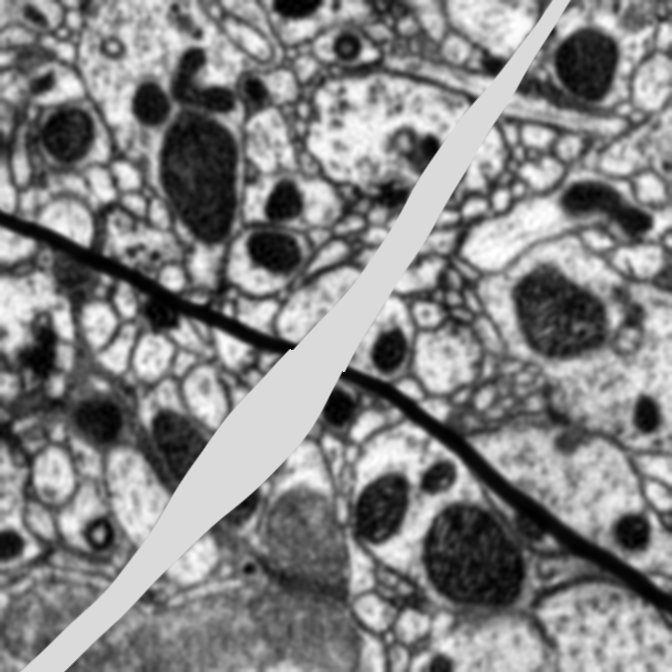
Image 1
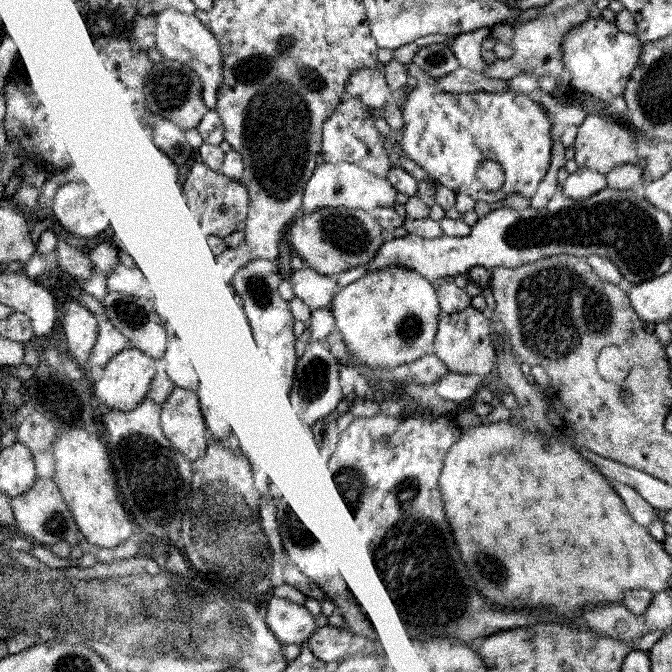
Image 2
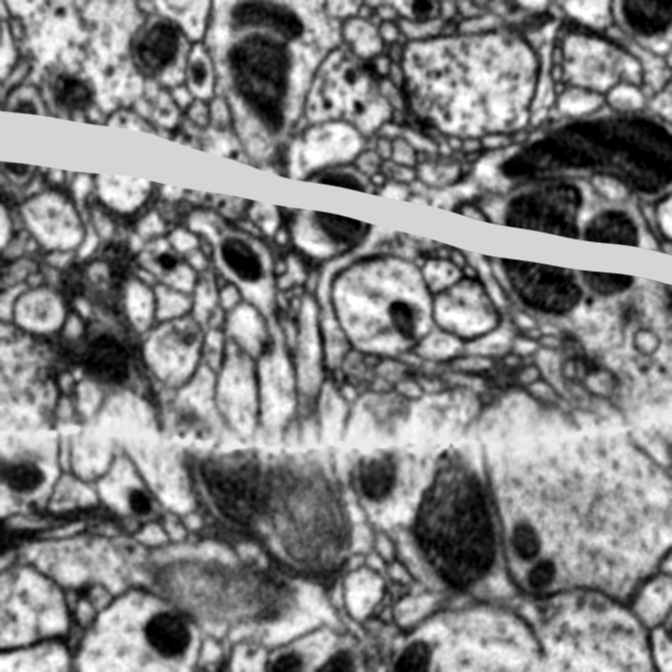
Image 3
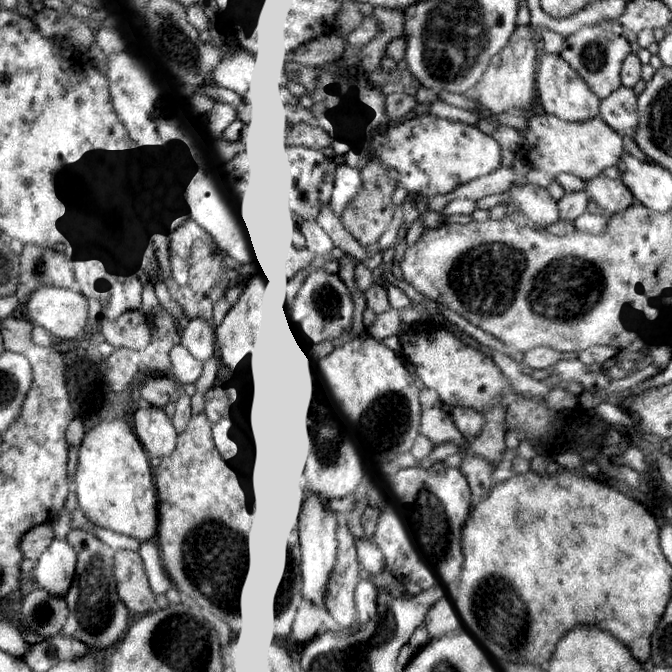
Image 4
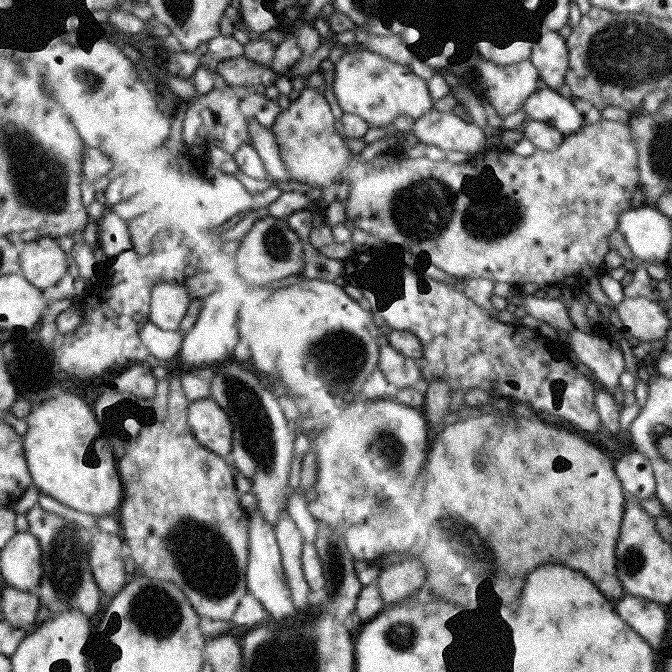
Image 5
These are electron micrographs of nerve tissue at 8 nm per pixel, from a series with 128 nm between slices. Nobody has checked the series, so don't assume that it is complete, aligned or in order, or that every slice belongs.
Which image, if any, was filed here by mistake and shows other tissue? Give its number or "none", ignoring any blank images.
none

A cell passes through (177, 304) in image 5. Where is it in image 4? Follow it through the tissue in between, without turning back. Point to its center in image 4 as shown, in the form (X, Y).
(198, 337)

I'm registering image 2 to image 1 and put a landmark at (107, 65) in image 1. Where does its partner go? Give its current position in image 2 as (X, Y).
(216, 25)

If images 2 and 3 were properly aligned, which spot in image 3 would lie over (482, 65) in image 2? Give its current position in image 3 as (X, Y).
(467, 5)

